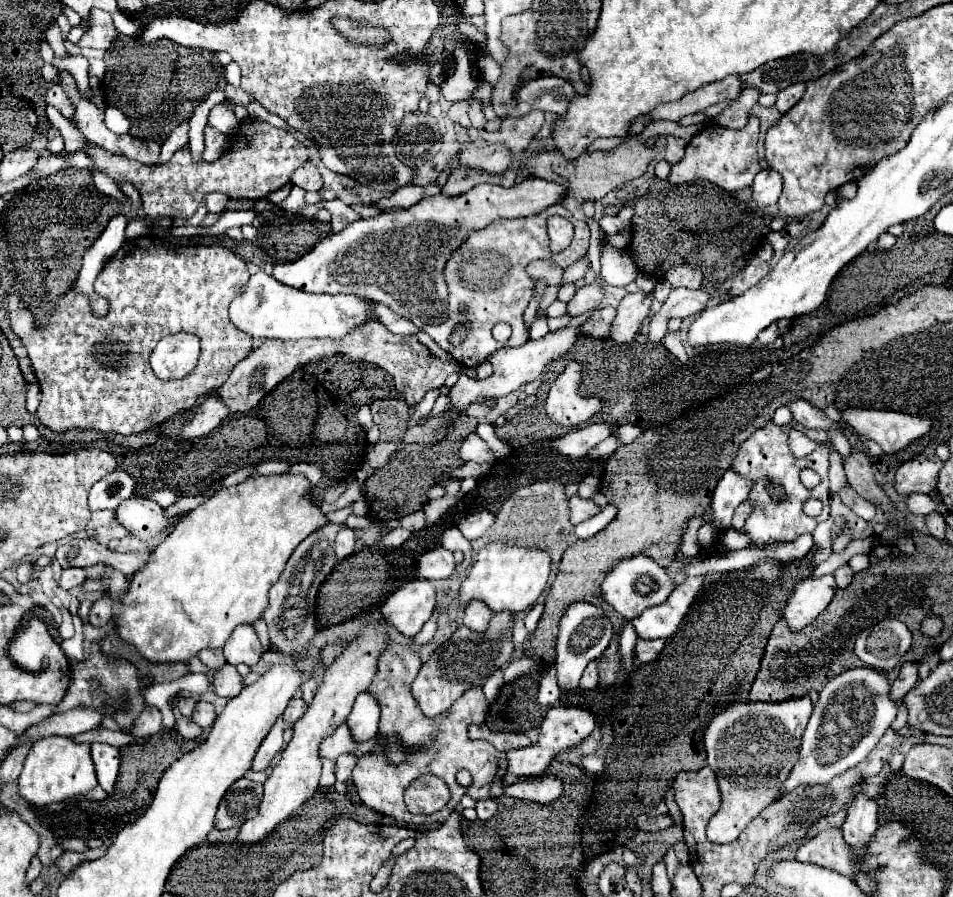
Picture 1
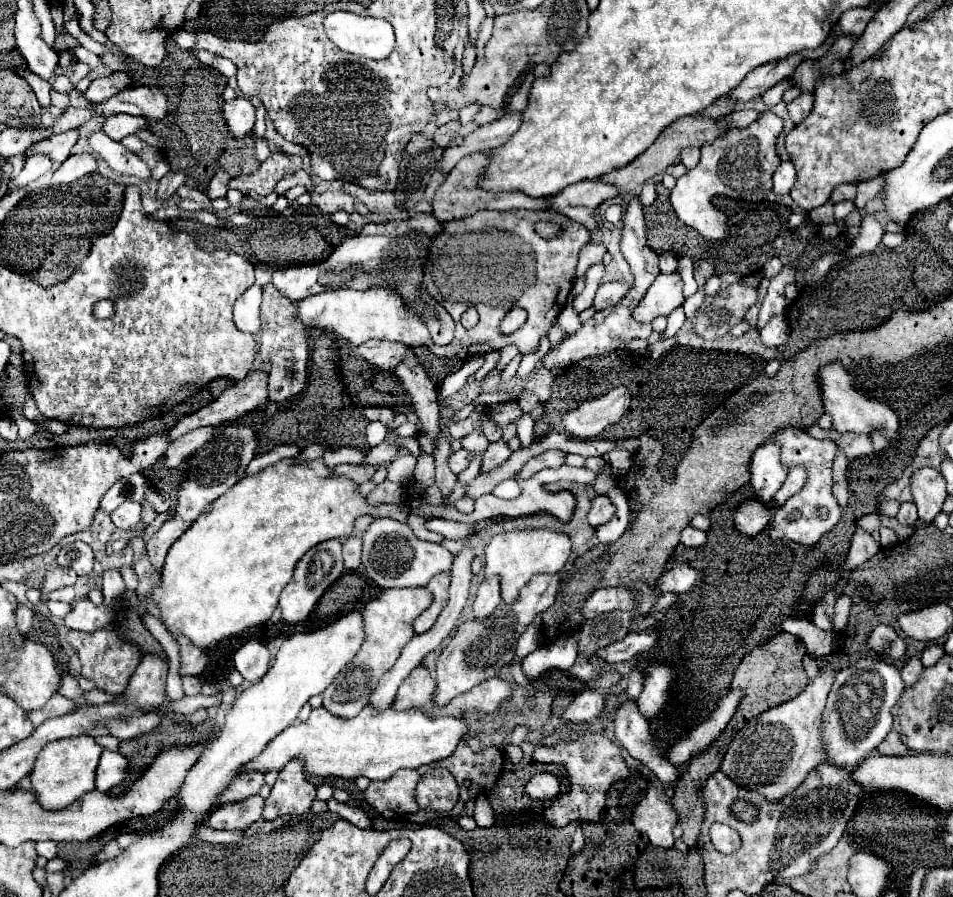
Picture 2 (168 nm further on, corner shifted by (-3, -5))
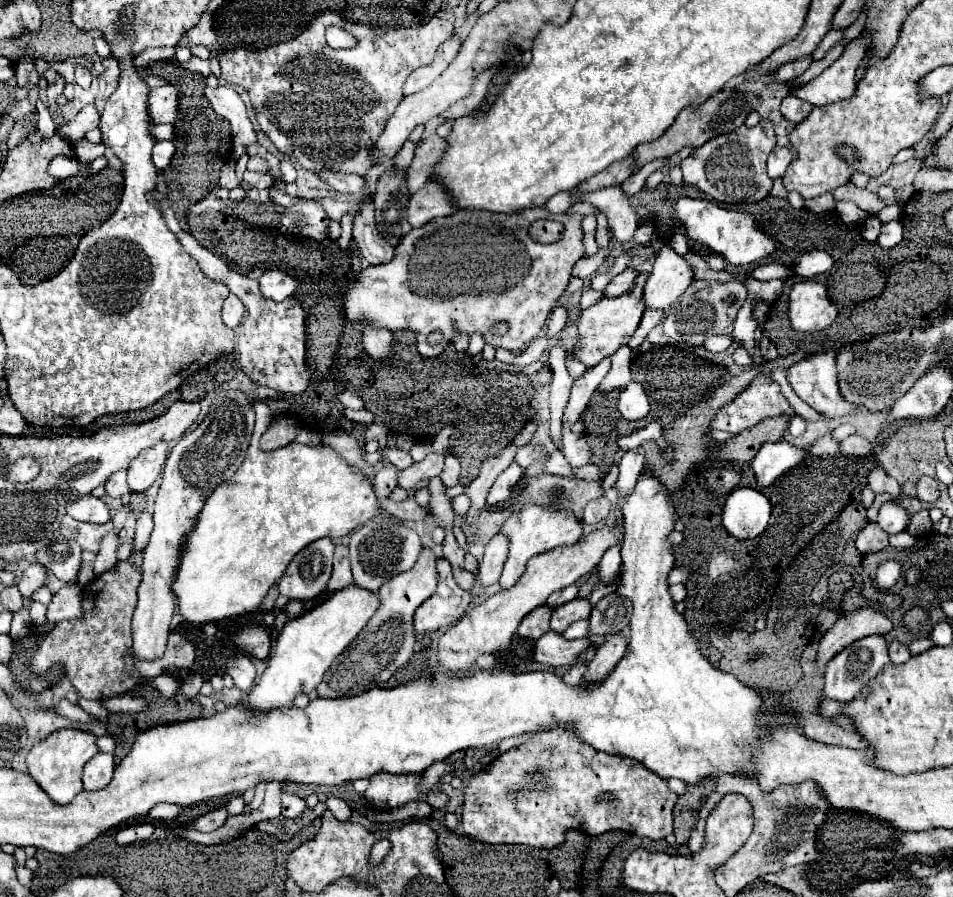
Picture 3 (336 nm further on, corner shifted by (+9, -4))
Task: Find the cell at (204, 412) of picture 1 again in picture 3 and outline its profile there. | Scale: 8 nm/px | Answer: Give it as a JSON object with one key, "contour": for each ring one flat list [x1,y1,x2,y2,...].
{"contour":[[158,442,154,448,144,450,128,466,128,486,130,492,148,492,152,484,160,478,160,470,168,456,168,444]]}

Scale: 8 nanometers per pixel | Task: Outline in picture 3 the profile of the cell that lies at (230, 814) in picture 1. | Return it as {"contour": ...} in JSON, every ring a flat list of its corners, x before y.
{"contour":[[216,808,204,816,200,816,196,822,194,822,194,828,200,830,200,832,212,832,216,828,220,828,228,818,228,812,226,808]]}

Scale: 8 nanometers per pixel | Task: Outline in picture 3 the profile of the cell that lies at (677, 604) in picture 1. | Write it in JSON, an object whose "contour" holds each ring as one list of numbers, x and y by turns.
{"contour":[[546,632,534,642,532,650,532,660,550,666,550,668,564,668,570,666,576,656,584,650,588,650,592,644,588,638,582,640,566,640,562,634,556,632]]}

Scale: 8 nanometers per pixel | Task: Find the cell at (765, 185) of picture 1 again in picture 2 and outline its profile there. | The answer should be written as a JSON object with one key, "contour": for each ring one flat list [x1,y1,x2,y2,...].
{"contour":[[790,161,780,163,780,167,774,171,774,177,772,177,772,181,774,181,772,191,774,191,776,195,784,195,784,193,788,193,788,191,792,189,792,185,794,185,794,179,796,179,794,165,792,165]]}

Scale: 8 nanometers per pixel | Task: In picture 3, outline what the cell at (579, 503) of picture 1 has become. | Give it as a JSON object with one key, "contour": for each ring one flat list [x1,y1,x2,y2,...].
{"contour":[[606,496,596,498,596,500,588,502,588,506,586,506,586,510,584,510,582,520,584,520,586,524,598,524,598,522,602,522,602,520,606,520,606,518,608,518,610,508,612,508,612,504,610,504,610,500,608,500]]}

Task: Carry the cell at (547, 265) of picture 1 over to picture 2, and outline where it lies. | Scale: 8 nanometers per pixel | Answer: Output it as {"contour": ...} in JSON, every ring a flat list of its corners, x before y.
{"contour":[[586,243,580,251,580,259,578,259,578,265,576,265,576,277,584,277,586,271,596,265,596,263,602,263,602,257,606,253,606,247,604,245,596,245,596,243]]}

